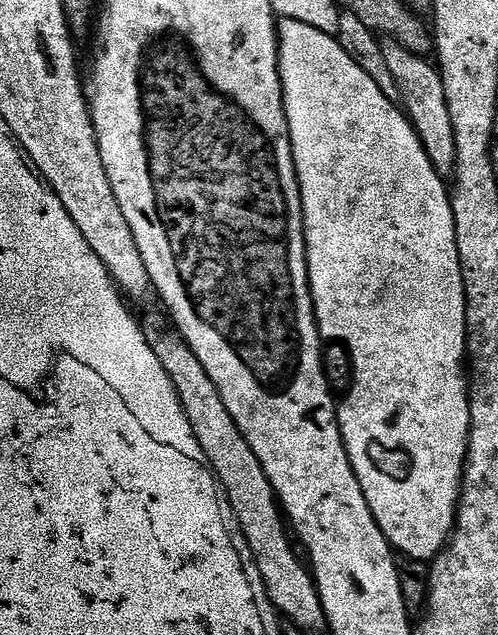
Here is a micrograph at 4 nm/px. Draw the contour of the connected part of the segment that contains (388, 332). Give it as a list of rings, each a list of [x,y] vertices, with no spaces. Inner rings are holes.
[[[280,18],[278,45],[280,83],[284,86],[284,111],[288,121],[288,135],[292,141],[296,179],[300,185],[308,283],[312,289],[316,327],[320,330],[321,339],[344,342],[345,348],[352,353],[352,387],[349,388],[344,402],[342,398],[338,406],[338,421],[344,447],[354,468],[354,476],[358,476],[362,496],[366,496],[366,504],[370,504],[370,512],[393,551],[400,553],[401,550],[405,559],[428,564],[448,545],[448,539],[452,537],[456,524],[456,508],[460,501],[460,483],[464,481],[464,463],[468,461],[468,433],[472,427],[468,403],[469,379],[466,377],[466,292],[462,280],[462,264],[458,256],[450,190],[445,179],[434,168],[430,156],[426,156],[420,143],[420,135],[407,113],[382,94],[378,85],[346,54],[333,35],[318,32],[318,28],[310,28],[310,24],[302,24],[298,20]]]

